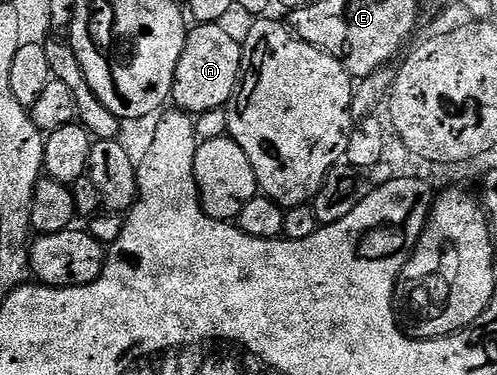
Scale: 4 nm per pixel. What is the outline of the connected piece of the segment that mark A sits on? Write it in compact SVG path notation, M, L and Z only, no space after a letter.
M215 23L212 25L199 25L195 24L193 28L189 30L186 34L186 42L184 43L184 51L180 55L180 63L176 67L176 75L174 76L174 92L172 94L172 101L181 112L188 113L191 115L197 115L203 113L204 111L212 111L213 109L221 109L223 107L229 106L230 102L233 101L235 93L238 92L238 82L242 76L242 46L240 44L239 38L234 38L228 30L225 29L225 24Z

